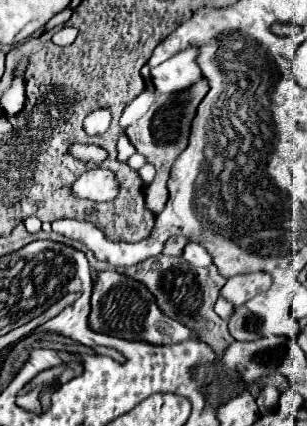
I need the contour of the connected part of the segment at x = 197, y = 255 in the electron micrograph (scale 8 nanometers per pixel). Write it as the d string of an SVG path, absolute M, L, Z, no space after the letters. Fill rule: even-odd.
M189 241L183 249L183 259L187 259L191 265L197 265L197 267L209 267L213 261L211 261L211 255L195 241Z

